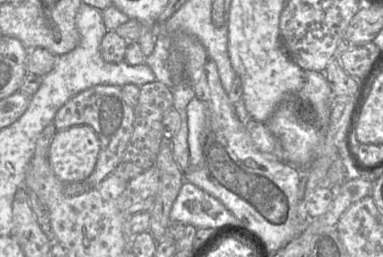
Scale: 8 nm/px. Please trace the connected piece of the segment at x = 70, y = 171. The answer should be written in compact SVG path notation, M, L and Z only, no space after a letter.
M89 126L59 130L49 146L49 161L63 183L84 182L93 172L100 152L100 141Z

